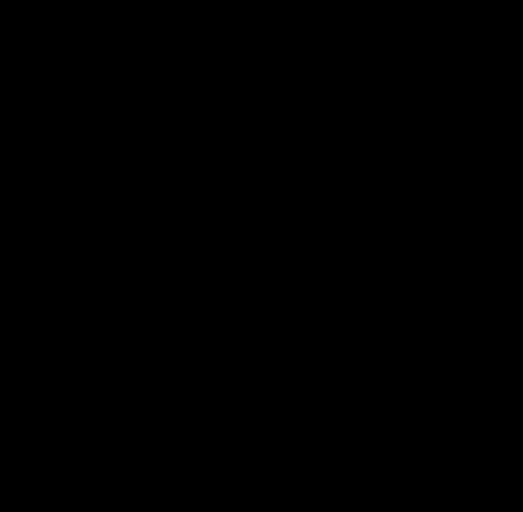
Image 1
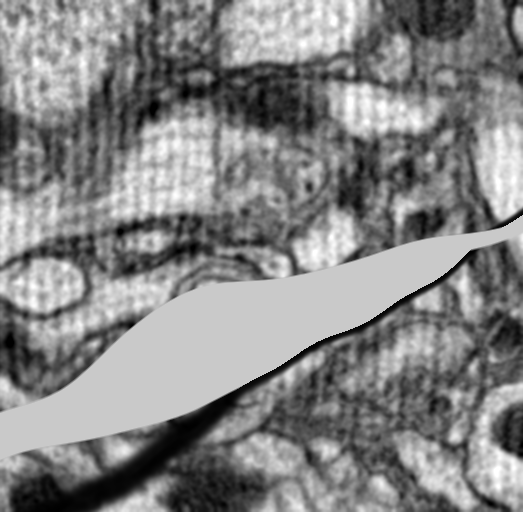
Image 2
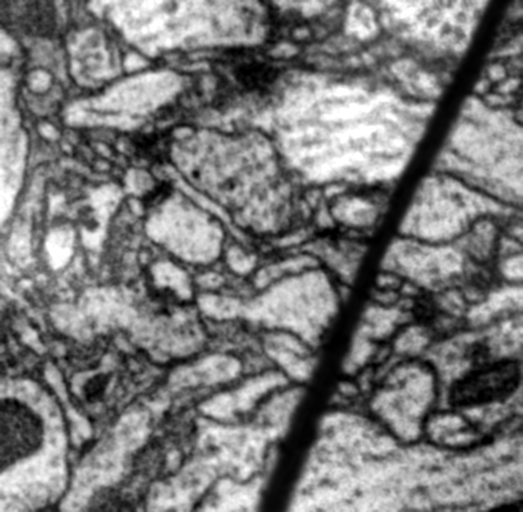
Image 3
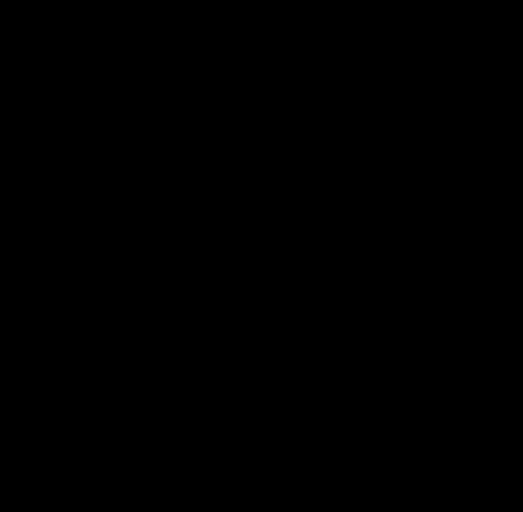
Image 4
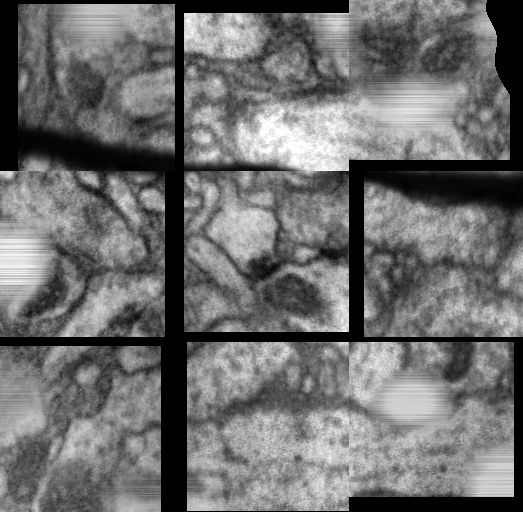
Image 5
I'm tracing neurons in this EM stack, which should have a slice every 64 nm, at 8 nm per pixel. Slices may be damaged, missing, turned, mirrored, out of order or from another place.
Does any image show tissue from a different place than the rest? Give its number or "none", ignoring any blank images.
none

